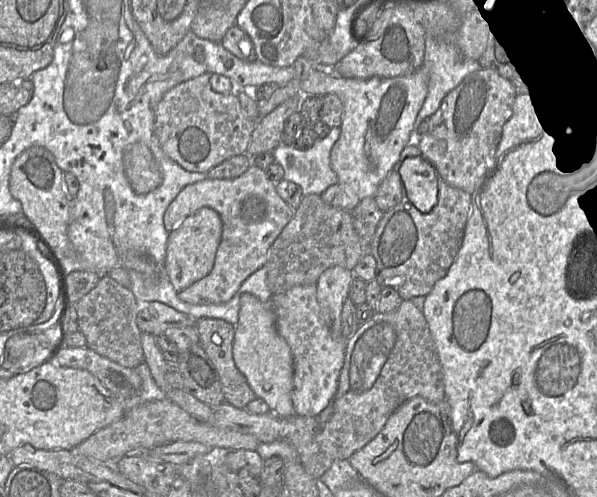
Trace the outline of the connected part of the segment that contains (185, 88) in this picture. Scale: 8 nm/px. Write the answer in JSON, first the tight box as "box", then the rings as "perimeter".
{"box":[154,74,257,173],"perimeter":[[[201,74],[172,87],[155,109],[154,132],[161,148],[190,172],[208,173],[233,156],[247,154],[257,124],[242,108],[237,93],[216,92],[209,76]]]}

